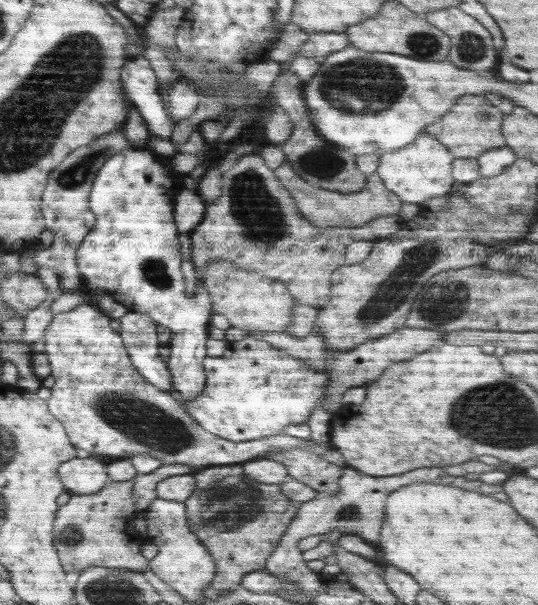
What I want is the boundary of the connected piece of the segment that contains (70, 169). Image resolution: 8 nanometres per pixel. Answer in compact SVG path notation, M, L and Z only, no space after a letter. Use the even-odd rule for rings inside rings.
M125 127L95 137L89 144L69 153L69 156L53 170L46 184L47 188L42 192L40 212L43 212L46 228L54 234L54 241L49 250L29 250L23 254L24 257L31 258L37 266L53 269L59 278L63 293L83 288L83 279L80 277L75 258L79 245L96 221L88 201L96 172L109 157L124 152L129 147L130 142L125 137Z

